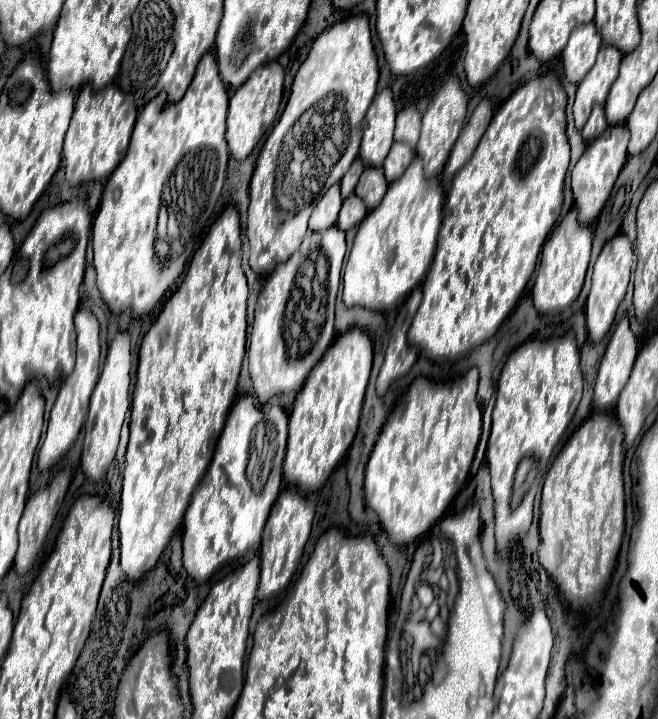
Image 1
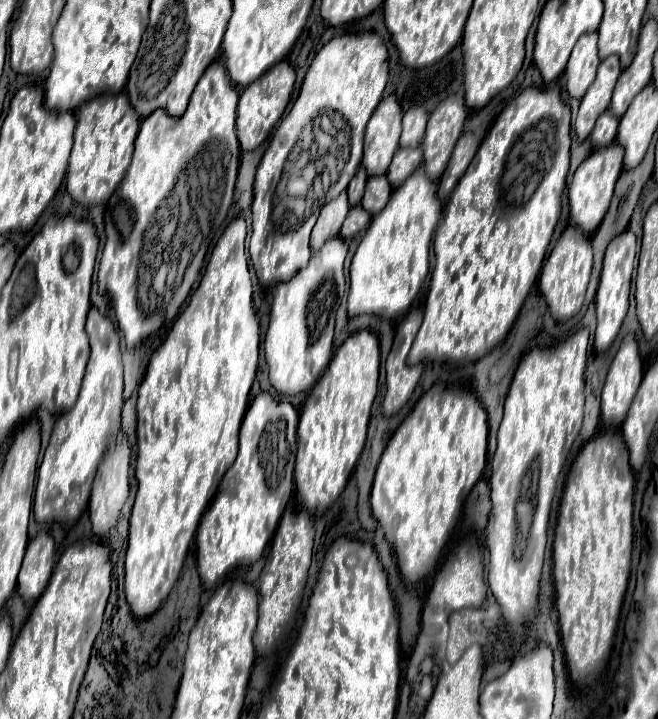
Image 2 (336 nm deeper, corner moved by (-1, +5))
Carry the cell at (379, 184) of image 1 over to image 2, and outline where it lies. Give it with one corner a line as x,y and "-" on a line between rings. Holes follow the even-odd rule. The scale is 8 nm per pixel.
384,175
382,177
370,177
368,183
366,183
366,193
364,193
364,199
362,199
362,207
370,215
376,215
388,203
390,193
392,193
392,187
390,187
390,183

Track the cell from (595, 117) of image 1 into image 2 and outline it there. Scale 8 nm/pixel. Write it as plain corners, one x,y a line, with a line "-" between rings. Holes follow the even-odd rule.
604,111
598,121
596,121
596,127
590,135
592,139
592,145
594,147
606,147
606,145
612,145
614,139
616,139
616,131
618,131
618,117
614,117
610,111

